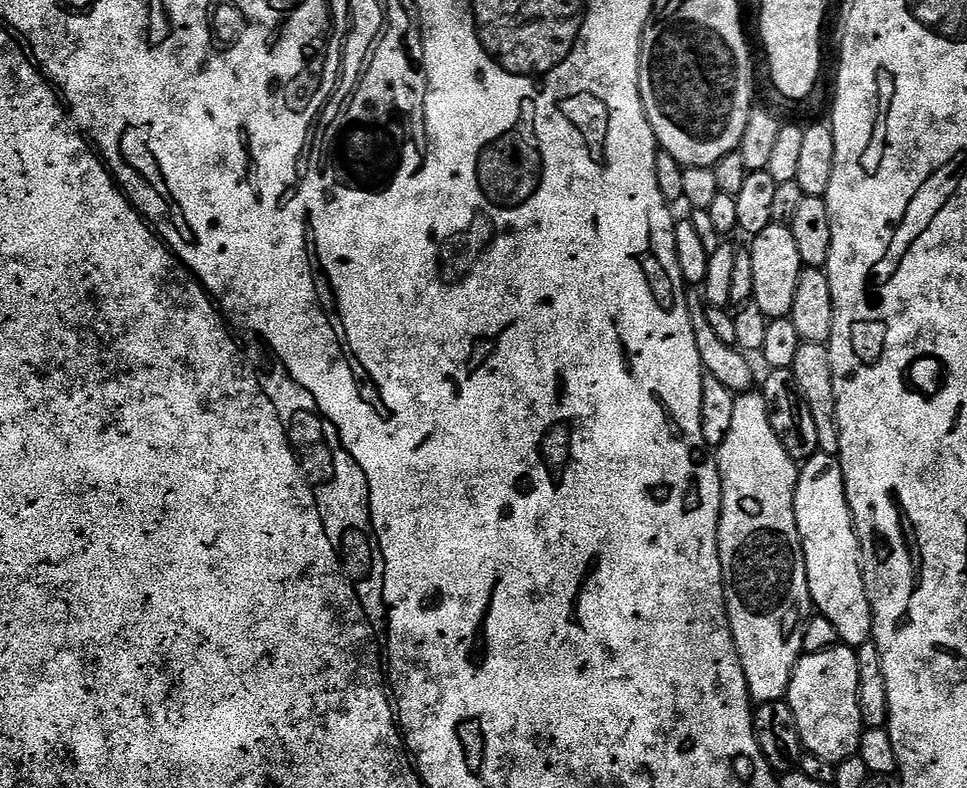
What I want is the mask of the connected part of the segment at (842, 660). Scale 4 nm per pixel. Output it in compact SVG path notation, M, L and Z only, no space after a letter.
M835 646L801 655L796 661L786 699L800 731L801 745L811 755L838 765L859 753L865 729L858 702L859 685L854 648Z

